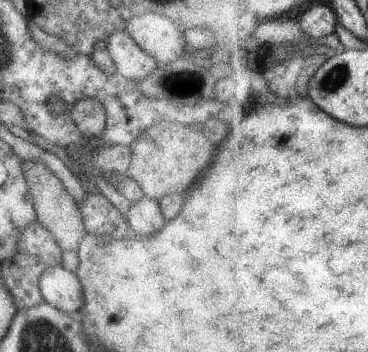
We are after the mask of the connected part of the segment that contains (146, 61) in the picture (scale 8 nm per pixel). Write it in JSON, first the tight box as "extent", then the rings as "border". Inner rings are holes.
{"extent":[104,30,157,83],"border":[[[116,30],[104,42],[116,72],[134,83],[150,75],[157,66],[152,56],[141,50],[126,30]]]}

